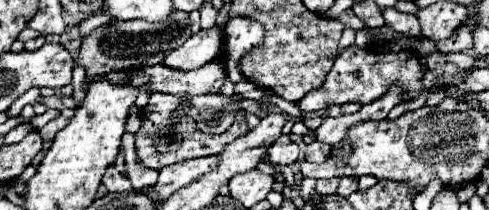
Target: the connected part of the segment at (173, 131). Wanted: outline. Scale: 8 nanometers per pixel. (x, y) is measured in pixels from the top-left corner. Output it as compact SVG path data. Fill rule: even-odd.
M150 93L150 99L148 99L148 105L144 107L144 113L146 117L142 119L142 125L140 129L136 131L136 155L138 155L138 161L144 163L144 167L150 167L154 171L160 171L162 167L168 167L172 163L180 163L180 161L186 161L186 159L194 159L194 157L206 157L206 155L218 155L228 143L236 141L238 137L246 135L248 131L248 125L246 125L246 119L244 119L244 111L240 111L240 115L236 115L236 123L222 135L204 135L196 129L194 125L194 119L200 111L206 111L206 109L220 109L220 107L230 107L230 105L236 105L240 101L238 95L232 95L232 97L222 97L220 93L208 93L208 95L200 95L196 99L190 99L190 101L184 101L180 97L174 97L174 95L166 95L166 93ZM180 109L180 115L174 119L174 111Z

